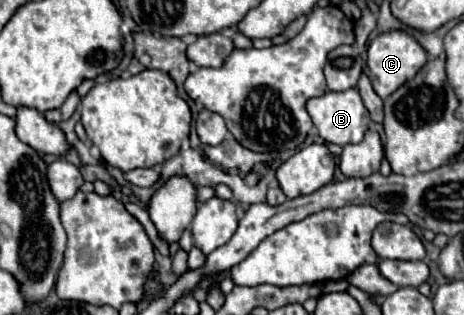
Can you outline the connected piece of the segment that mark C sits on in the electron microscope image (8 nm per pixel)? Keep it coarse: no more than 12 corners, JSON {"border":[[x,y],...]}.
{"border":[[406,32],[368,44],[368,78],[380,98],[414,78],[426,50]]}

